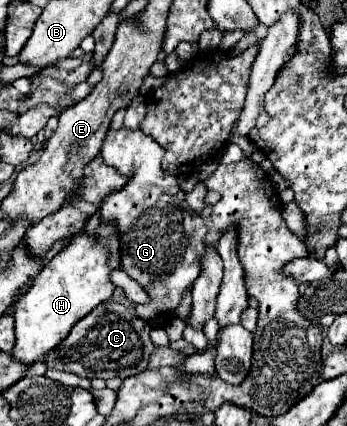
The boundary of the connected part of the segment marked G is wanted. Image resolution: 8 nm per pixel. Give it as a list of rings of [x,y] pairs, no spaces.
[[[110,129],[100,155],[120,175],[128,177],[122,189],[112,191],[104,199],[100,221],[112,223],[118,229],[120,265],[150,297],[148,303],[134,305],[136,317],[152,325],[162,325],[176,315],[184,291],[202,271],[202,257],[206,251],[204,237],[208,227],[202,217],[188,207],[186,195],[178,187],[176,177],[162,169],[160,161],[164,149],[152,137],[142,131]]]

